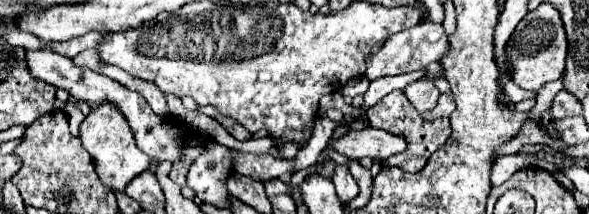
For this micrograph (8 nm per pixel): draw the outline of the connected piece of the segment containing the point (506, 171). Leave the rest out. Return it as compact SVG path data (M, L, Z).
M512 154L512 156L506 156L506 158L498 158L498 162L494 162L492 166L492 172L490 172L490 184L492 186L500 186L504 184L504 180L514 174L516 170L520 168L526 168L528 164L534 164L536 162L536 154Z

